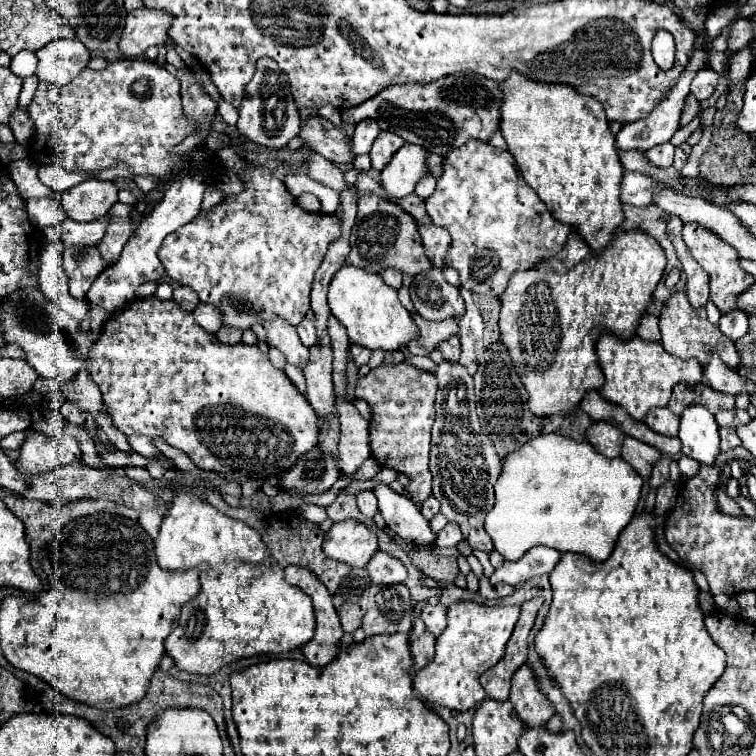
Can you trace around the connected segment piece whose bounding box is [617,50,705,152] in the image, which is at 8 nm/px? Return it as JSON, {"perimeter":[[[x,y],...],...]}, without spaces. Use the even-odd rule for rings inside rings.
{"perimeter":[[[695,50],[693,58],[689,60],[689,64],[685,66],[681,78],[677,80],[677,84],[673,86],[673,90],[669,90],[669,96],[665,96],[665,100],[661,100],[653,112],[649,112],[645,118],[639,118],[637,122],[629,122],[625,124],[619,132],[617,132],[617,148],[619,150],[639,150],[639,152],[645,152],[657,144],[663,144],[667,140],[671,140],[671,136],[677,132],[679,128],[679,114],[681,114],[681,108],[685,104],[685,96],[689,94],[689,84],[691,80],[695,78],[695,74],[703,68],[703,50]]]}

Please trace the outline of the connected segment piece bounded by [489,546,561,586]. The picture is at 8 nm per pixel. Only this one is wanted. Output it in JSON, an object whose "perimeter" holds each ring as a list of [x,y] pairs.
{"perimeter":[[[535,546],[521,560],[505,562],[501,568],[497,568],[489,578],[489,582],[491,586],[497,586],[499,582],[519,586],[533,576],[551,574],[551,570],[557,566],[559,560],[561,560],[561,552],[547,546]]]}

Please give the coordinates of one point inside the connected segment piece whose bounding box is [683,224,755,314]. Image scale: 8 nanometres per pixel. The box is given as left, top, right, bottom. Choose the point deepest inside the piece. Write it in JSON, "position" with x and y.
{"position":[719,260]}

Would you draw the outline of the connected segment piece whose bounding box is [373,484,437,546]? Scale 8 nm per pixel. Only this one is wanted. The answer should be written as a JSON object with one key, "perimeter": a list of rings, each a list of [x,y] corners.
{"perimeter":[[[385,484],[375,486],[373,492],[379,500],[379,512],[387,522],[389,530],[393,530],[405,542],[411,542],[417,546],[435,544],[437,534],[431,530],[429,520],[423,518],[423,514],[419,512],[419,508],[409,496],[397,494]]]}

